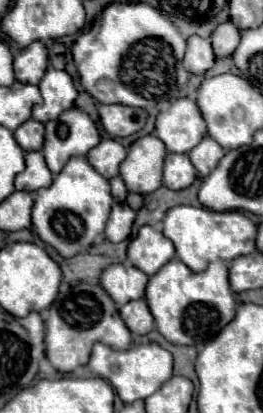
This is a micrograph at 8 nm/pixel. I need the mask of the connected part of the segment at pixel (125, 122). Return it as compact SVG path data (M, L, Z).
M101 104L99 116L101 116L103 128L113 138L123 138L123 136L135 134L137 130L141 130L145 126L145 120L147 120L147 112L143 108L131 108L131 106L123 106L123 104L111 104L111 106Z

